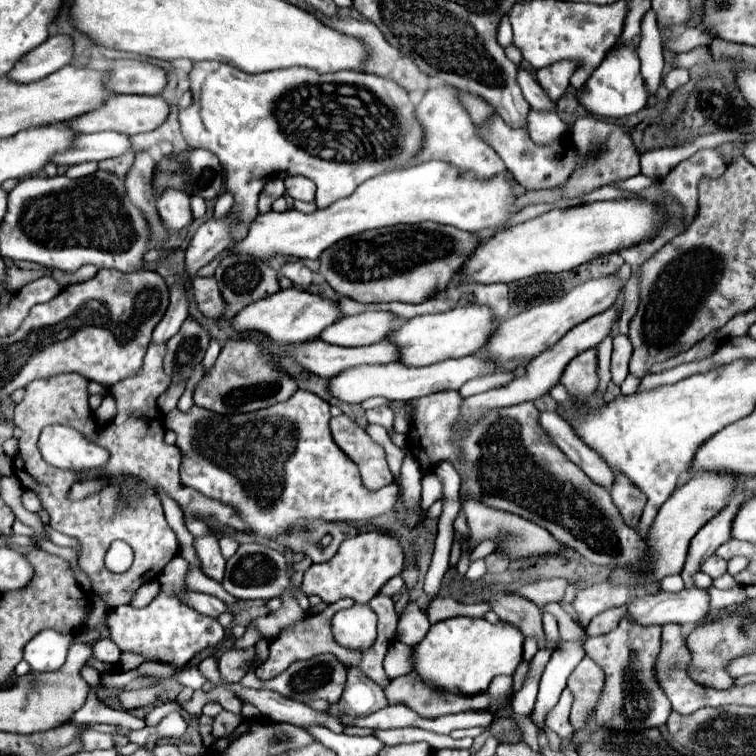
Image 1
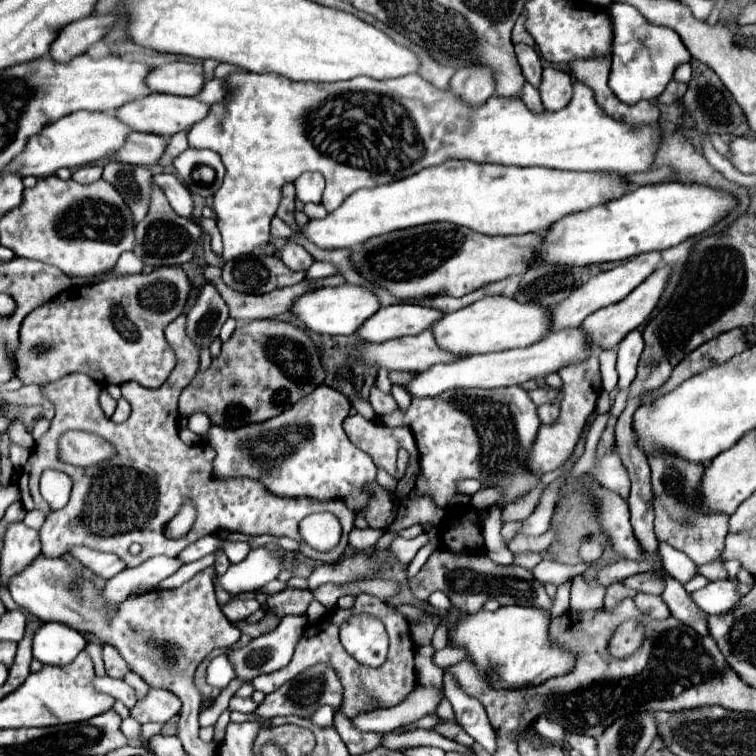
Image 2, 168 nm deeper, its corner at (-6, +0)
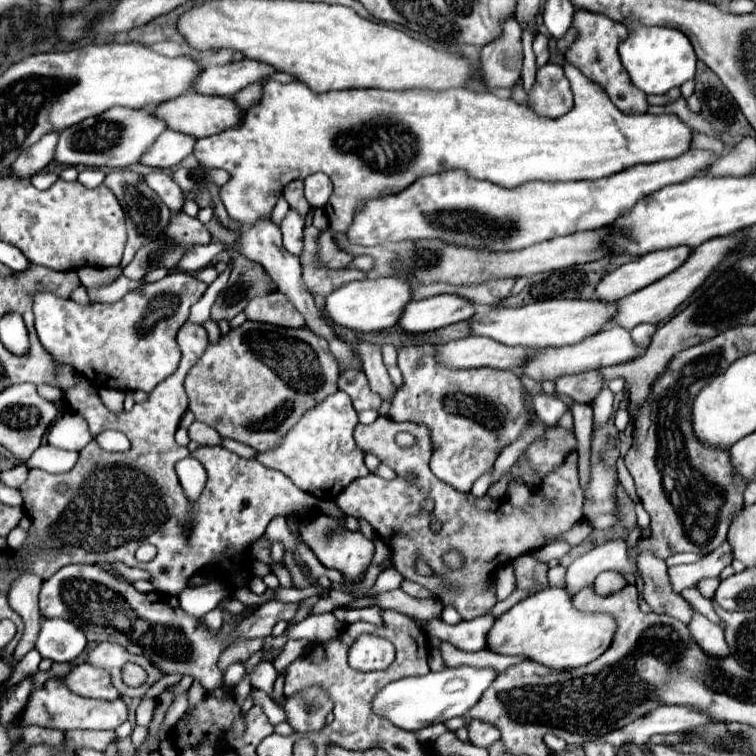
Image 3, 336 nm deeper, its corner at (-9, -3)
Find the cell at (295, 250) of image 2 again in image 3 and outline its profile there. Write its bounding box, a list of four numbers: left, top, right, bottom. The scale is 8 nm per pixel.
[281,210,305,256]

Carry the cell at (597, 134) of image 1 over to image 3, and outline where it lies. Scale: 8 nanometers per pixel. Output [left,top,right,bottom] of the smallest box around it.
[565,10,647,114]

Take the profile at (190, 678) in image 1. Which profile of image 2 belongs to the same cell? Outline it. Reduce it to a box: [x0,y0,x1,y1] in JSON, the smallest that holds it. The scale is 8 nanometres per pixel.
[208,655,236,689]

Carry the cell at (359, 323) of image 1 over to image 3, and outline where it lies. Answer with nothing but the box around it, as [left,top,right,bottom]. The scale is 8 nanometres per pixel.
[397,294,475,334]

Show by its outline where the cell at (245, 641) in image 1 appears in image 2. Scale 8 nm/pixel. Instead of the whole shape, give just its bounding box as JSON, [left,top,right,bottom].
[266,589,314,617]

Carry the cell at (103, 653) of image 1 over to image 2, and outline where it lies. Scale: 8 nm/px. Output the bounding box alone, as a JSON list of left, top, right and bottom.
[102,645,132,679]

